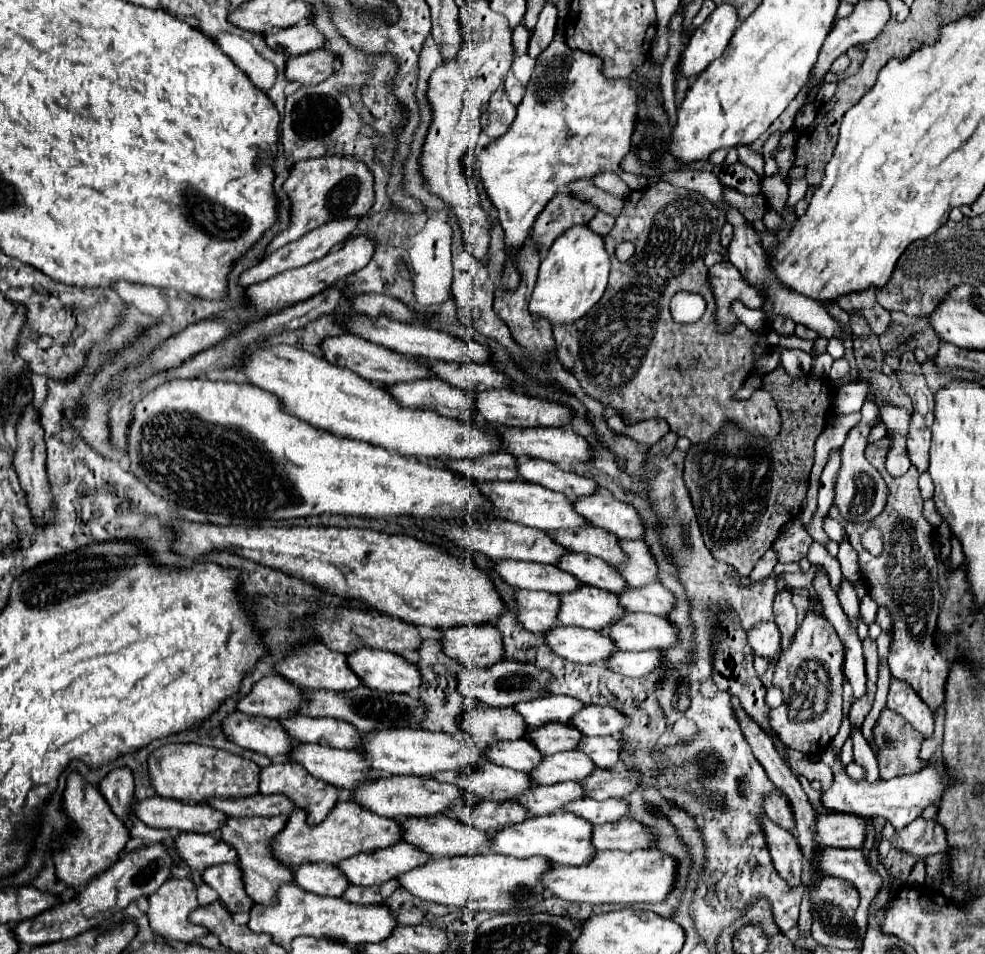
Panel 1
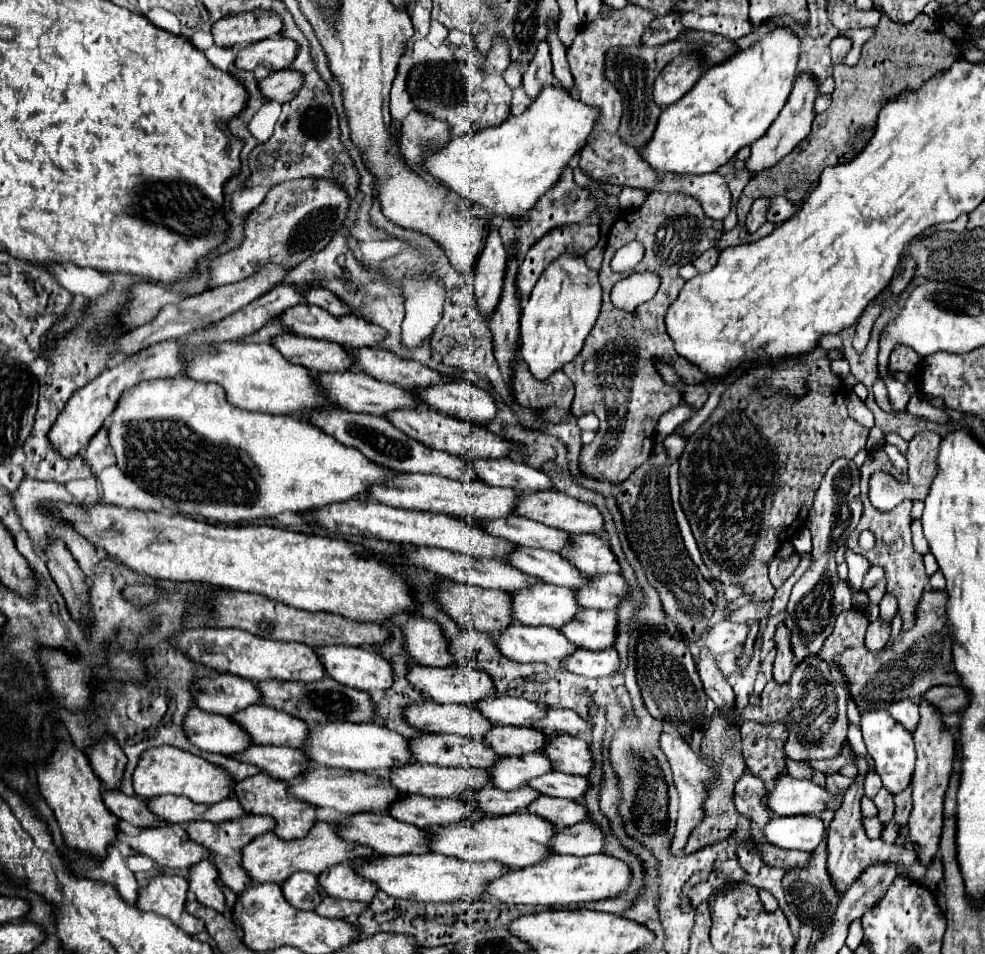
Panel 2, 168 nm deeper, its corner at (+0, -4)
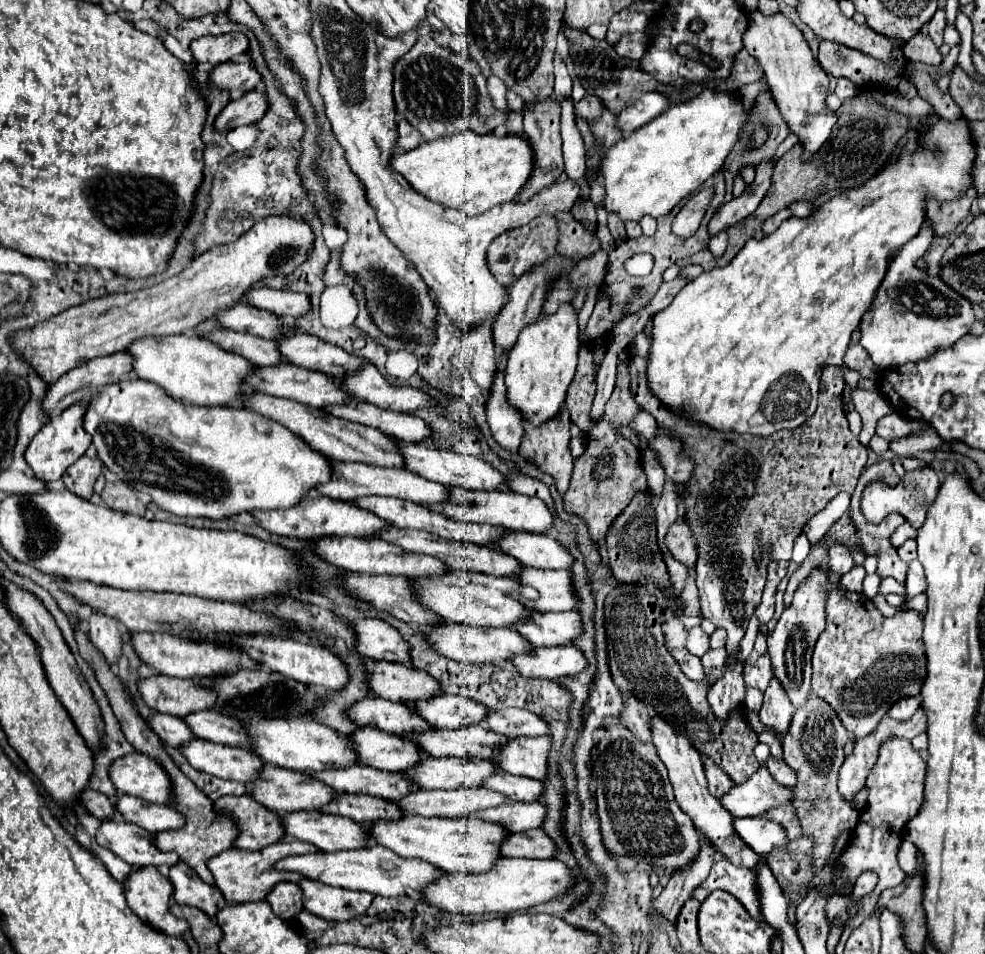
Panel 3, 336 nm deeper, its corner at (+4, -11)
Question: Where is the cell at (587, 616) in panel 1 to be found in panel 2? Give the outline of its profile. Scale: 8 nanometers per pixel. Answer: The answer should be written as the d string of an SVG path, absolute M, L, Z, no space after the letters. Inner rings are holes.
M549 583L513 593L513 619L523 625L549 625L561 629L581 611L573 589Z

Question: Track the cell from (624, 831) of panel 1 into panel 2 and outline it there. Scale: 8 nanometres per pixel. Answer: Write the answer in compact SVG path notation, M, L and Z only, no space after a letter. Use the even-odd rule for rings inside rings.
M577 823L565 827L551 841L551 847L559 855L591 855L605 851L605 833L595 823Z

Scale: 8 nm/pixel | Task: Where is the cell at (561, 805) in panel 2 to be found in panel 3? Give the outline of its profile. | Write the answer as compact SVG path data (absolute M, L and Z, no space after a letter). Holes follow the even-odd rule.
M509 802L503 806L479 810L475 814L485 822L499 822L507 826L509 832L523 832L529 828L539 828L545 818L545 808L541 802Z

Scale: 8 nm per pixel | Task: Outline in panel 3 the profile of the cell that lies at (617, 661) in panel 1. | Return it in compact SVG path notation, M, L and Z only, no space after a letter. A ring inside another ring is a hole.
M567 644L535 648L535 654L519 654L519 658L513 658L511 664L521 676L551 680L557 676L579 674L587 662L577 648Z

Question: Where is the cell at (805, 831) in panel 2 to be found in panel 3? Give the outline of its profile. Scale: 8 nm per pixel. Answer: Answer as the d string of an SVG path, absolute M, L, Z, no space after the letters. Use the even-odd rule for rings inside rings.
M765 816L735 818L733 830L755 854L769 854L773 848L785 846L783 826L767 820Z

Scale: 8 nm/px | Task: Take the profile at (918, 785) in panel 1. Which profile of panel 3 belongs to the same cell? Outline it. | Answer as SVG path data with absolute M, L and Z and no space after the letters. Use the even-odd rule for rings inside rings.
M759 742L755 746L759 770L751 778L747 778L747 782L735 784L727 794L723 794L723 798L719 798L721 806L727 812L731 812L735 818L763 816L773 806L791 804L791 788L775 784L771 774L763 766L769 754L771 754L769 746Z

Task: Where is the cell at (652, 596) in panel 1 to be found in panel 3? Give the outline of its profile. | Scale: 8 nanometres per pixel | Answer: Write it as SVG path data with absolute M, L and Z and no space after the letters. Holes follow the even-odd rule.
M523 568L523 574L519 574L519 578L515 580L539 592L539 598L535 602L527 602L527 606L531 606L533 610L561 612L577 608L577 598L571 586L571 574L567 570Z

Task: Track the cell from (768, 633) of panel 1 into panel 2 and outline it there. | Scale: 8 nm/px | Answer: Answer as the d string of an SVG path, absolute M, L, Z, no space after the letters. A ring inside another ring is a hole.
M725 619L709 629L705 645L713 655L729 653L735 647L743 645L743 639L747 639L747 631L749 631L747 623L733 623Z

